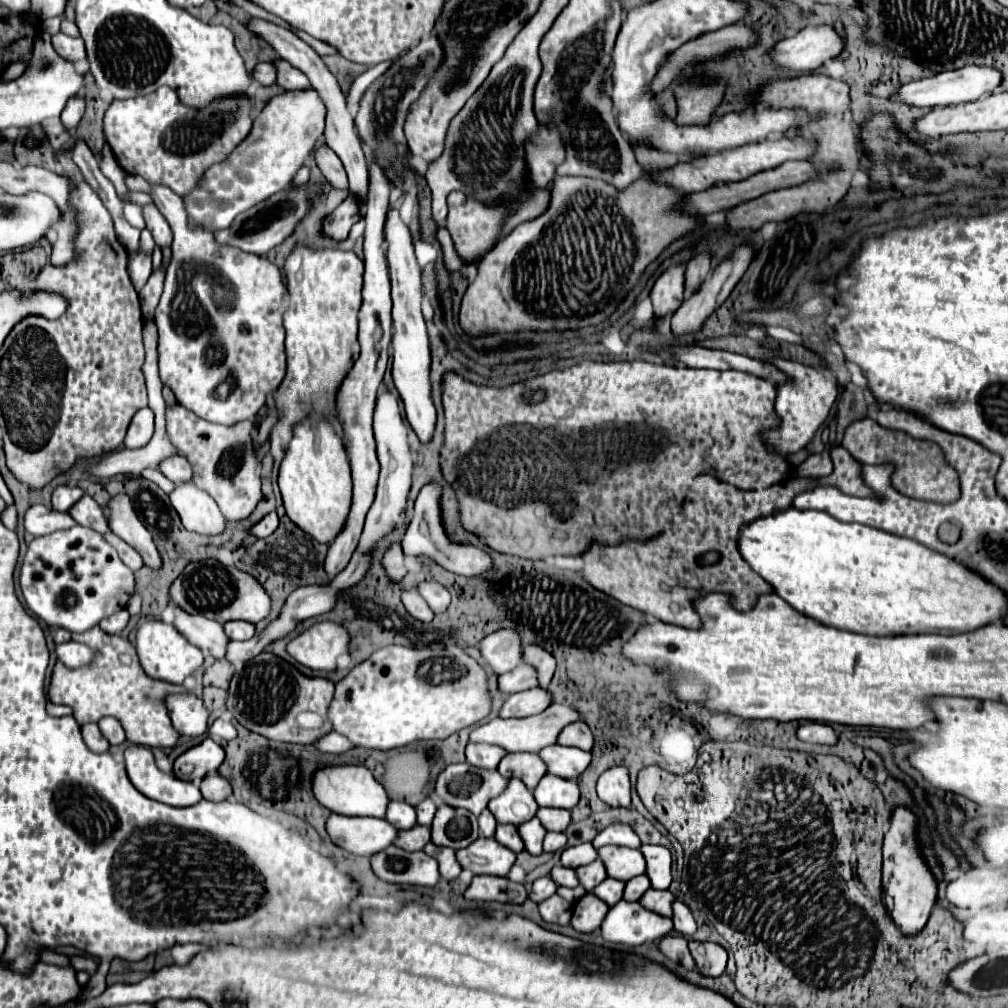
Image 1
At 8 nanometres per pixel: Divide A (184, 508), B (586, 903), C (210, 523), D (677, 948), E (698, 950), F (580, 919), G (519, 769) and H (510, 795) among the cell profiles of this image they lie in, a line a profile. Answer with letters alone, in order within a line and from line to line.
A C
B F
D
E
G
H

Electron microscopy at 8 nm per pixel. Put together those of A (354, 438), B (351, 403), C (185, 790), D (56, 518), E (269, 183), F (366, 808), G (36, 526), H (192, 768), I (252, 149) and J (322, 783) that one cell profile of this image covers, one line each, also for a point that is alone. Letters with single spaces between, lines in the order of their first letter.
A B
C
D G
E I
F J
H

